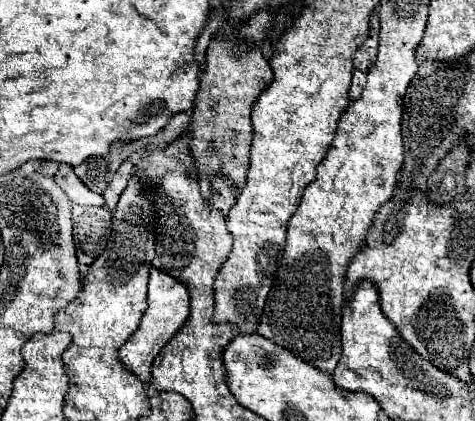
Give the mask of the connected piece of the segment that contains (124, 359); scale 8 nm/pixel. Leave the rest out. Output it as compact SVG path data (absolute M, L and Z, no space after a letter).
M151 268L149 270L147 301L147 310L145 310L138 329L119 350L121 364L129 372L133 372L143 384L151 382L151 364L157 354L161 352L161 348L173 338L177 328L181 328L181 324L185 324L185 320L189 316L189 292L185 290L185 286L181 282L177 282L169 274L165 274L157 268Z

